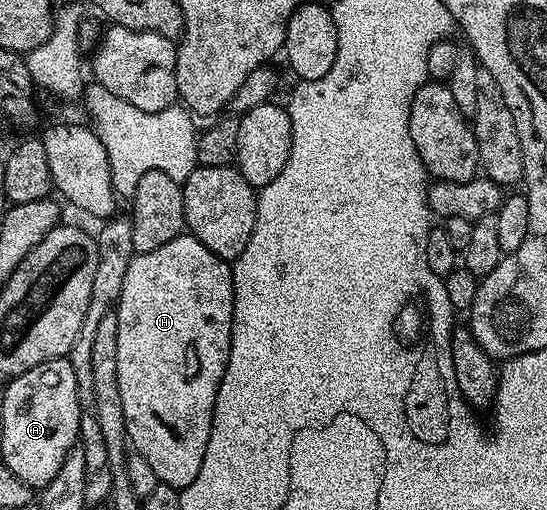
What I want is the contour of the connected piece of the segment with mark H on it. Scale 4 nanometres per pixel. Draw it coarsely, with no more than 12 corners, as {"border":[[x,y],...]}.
{"border":[[132,256],[114,312],[131,448],[194,483],[230,355],[232,266]]}

